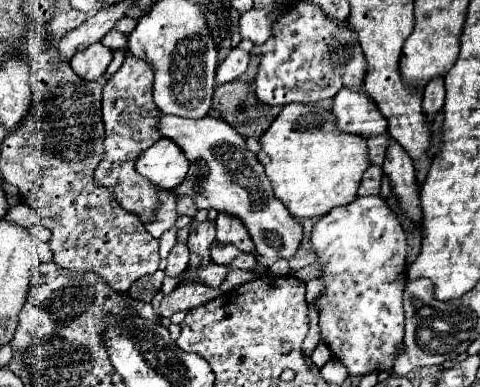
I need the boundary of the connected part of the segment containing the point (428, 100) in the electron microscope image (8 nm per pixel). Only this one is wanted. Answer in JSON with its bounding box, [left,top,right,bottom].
[423,80,445,118]

